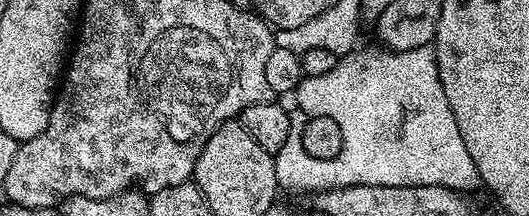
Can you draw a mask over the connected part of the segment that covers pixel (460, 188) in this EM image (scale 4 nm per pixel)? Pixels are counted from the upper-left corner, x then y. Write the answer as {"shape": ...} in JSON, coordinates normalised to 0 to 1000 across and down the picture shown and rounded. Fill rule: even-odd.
{"shape":[[[820,218],[788,222],[784,231],[766,231],[764,241],[741,241],[737,231],[686,231],[667,241],[656,259],[643,264],[629,333],[609,343],[605,356],[592,356],[578,375],[580,463],[565,481],[565,500],[575,523],[575,542],[586,546],[629,546],[637,583],[645,583],[645,713],[637,731],[609,741],[607,731],[584,731],[573,722],[565,741],[533,745],[531,769],[522,773],[520,819],[527,847],[527,870],[552,870],[558,889],[588,889],[601,898],[620,889],[631,870],[658,870],[660,861],[841,861],[858,889],[877,898],[896,894],[896,870],[907,866],[909,838],[902,806],[902,769],[894,731],[887,731],[887,694],[879,694],[879,639],[871,639],[871,602],[864,602],[864,546],[856,546],[856,509],[849,491],[849,454],[841,454],[841,417],[834,398],[834,343],[826,343],[826,269]]]}

